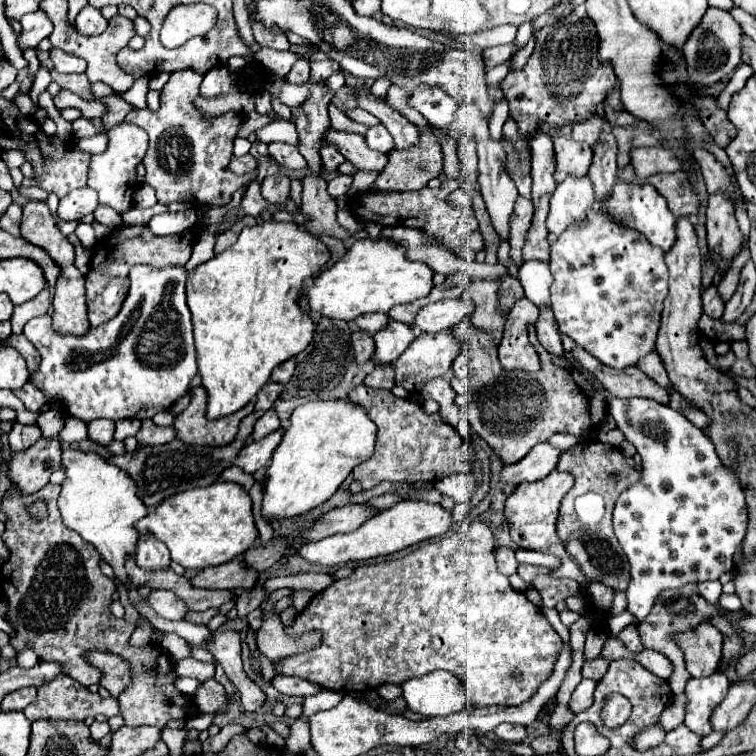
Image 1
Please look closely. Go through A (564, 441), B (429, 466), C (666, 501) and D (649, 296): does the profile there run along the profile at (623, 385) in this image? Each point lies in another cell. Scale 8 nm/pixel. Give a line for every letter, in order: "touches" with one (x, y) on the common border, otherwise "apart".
A: apart
B: apart
C: touches (643, 397)
D: touches (601, 361)

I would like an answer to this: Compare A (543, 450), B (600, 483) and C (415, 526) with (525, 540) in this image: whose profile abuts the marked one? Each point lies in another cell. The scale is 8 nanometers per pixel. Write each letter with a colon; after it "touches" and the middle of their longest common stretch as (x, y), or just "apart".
A: touches (536, 480)
B: touches (562, 500)
C: apart

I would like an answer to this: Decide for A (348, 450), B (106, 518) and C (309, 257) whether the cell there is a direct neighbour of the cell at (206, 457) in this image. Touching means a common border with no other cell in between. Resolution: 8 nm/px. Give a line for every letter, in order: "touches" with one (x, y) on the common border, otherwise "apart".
A: touches (238, 454)
B: touches (132, 479)
C: touches (260, 388)

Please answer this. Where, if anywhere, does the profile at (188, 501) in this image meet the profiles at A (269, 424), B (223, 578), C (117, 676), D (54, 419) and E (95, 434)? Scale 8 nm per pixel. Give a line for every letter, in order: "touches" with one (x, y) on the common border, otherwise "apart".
A: apart
B: touches (219, 563)
C: apart
D: apart
E: apart

